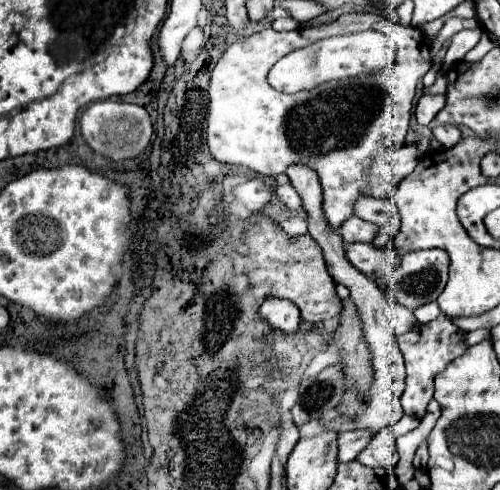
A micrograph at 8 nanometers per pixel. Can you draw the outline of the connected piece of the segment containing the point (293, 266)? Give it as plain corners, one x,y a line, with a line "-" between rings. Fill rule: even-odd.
259,216
257,220
259,224
249,228
245,234
245,246
249,248
247,256
257,264
257,268
247,270
249,282
251,284
269,282
271,284
269,296
293,300
293,304
301,310
305,322
315,322
323,318
321,312
329,312
329,318
335,318
341,312
343,302
335,294
335,282
327,272
321,246
309,234
289,240
281,230
281,226
273,224
265,216

